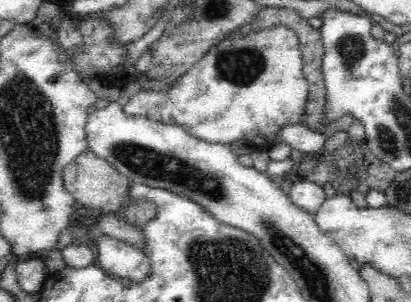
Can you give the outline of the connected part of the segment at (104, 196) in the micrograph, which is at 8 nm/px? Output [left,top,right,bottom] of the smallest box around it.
[63,149,129,212]

